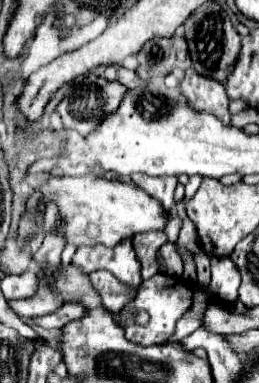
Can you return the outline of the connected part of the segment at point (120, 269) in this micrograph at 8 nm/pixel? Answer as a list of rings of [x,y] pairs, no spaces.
[[[132,239],[120,241],[116,247],[80,247],[72,259],[72,265],[82,269],[82,273],[92,273],[98,269],[110,271],[120,283],[126,283],[134,295],[142,283],[140,279],[140,261],[136,259],[136,253],[132,249]]]

